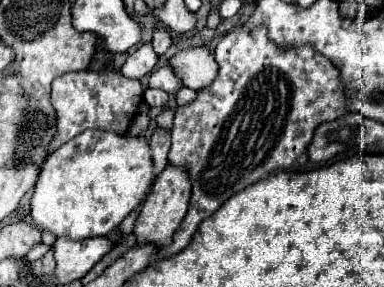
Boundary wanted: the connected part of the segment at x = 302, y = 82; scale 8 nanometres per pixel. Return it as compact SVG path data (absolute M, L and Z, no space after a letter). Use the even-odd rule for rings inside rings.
M232 29L216 45L214 55L218 63L218 77L208 87L198 91L196 101L176 109L168 161L172 165L182 165L188 169L192 181L192 197L186 219L174 233L172 243L158 249L156 259L166 259L180 253L190 243L200 221L210 217L226 199L230 199L230 195L236 195L238 191L270 175L272 171L304 165L308 161L306 143L310 143L314 127L318 127L324 121L338 119L338 115L346 113L338 69L326 57L320 57L312 47L282 51L266 39L266 29Z

